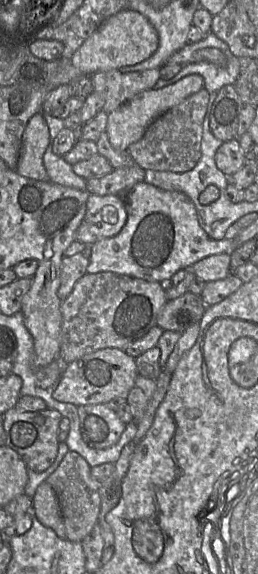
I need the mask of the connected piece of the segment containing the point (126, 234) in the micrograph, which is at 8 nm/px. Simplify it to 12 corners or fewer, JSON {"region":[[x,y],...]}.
{"region":[[123,190],[127,221],[92,244],[89,274],[147,281],[230,255],[182,192]]}

